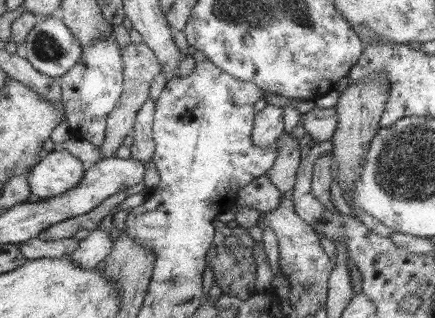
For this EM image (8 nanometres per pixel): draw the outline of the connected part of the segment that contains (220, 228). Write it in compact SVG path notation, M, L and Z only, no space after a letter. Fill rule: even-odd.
M215 220L213 226L215 226L215 240L213 240L213 246L209 248L207 262L211 263L214 283L221 288L223 295L247 300L256 293L256 262L253 255L254 240L248 230L243 228L243 226L237 225L235 228L229 228L227 223L219 220ZM229 236L233 236L233 238L239 240L239 245L233 247L232 250L227 250L226 246Z

